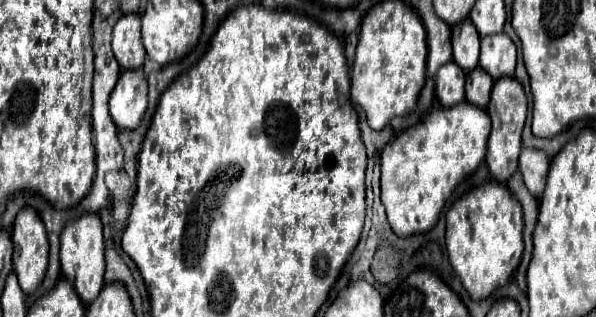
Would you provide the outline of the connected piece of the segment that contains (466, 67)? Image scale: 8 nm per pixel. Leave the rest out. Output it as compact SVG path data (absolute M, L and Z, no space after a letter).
M470 20L460 22L460 26L452 26L452 48L454 48L454 62L464 72L470 72L478 66L480 36Z

